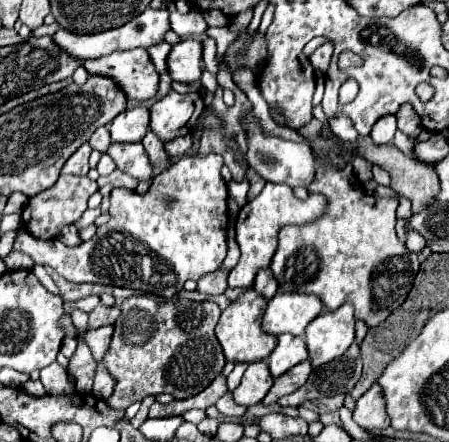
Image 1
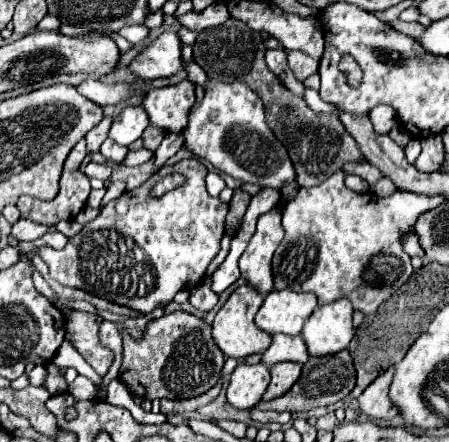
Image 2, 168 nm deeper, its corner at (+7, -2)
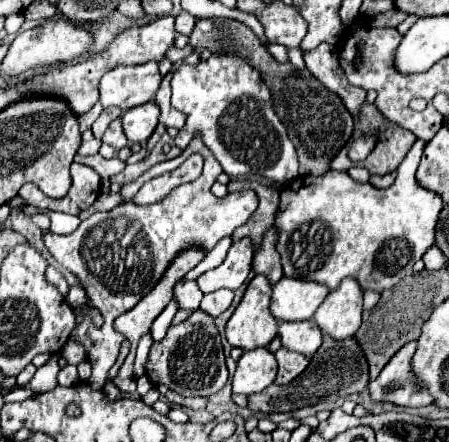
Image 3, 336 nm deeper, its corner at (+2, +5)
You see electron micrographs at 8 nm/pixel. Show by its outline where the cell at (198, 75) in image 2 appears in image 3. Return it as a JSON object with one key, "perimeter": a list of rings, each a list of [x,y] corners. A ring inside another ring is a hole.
{"perimeter":[[[171,46],[167,52],[165,52],[165,58],[167,60],[171,60],[171,62],[181,62],[187,54],[191,54],[193,50],[189,48],[189,46],[185,46],[185,48],[175,48],[175,46]]]}

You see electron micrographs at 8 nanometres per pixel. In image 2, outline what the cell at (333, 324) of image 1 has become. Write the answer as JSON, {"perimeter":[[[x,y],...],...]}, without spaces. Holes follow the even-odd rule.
{"perimeter":[[[338,299],[330,305],[316,307],[300,335],[312,357],[334,355],[346,349],[354,335],[352,303],[348,299]]]}

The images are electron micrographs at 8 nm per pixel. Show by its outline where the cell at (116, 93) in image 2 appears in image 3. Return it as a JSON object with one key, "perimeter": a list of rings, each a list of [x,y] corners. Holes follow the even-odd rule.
{"perimeter":[[[157,62],[139,66],[117,66],[101,78],[101,104],[119,106],[123,112],[151,102],[161,84]]]}

